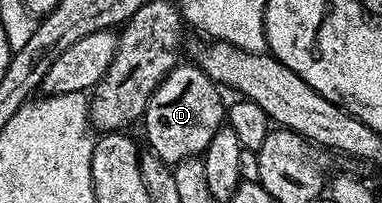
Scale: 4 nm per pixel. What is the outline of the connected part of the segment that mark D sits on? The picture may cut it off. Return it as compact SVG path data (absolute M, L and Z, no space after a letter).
M178 64L155 88L145 109L143 127L148 149L159 155L166 164L176 164L201 156L211 138L222 128L227 118L227 106L221 103L222 91L195 64Z

